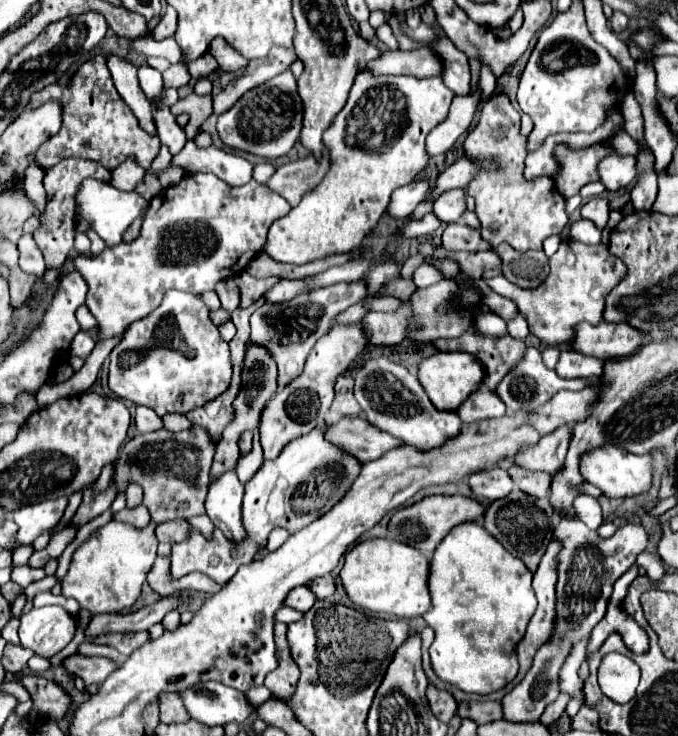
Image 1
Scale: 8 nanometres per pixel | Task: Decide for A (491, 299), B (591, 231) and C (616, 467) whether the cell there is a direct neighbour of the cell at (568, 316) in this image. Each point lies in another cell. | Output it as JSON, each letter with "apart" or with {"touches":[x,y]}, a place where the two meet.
{"A":{"touches":[502,295]},"B":{"touches":[584,243]},"C":"apart"}

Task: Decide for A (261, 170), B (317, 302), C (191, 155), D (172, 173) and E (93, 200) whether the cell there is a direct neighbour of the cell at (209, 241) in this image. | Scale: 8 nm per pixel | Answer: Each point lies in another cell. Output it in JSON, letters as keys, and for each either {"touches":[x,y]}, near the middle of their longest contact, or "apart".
{"A":{"touches":[259,181]},"B":"apart","C":{"touches":[219,178]},"D":{"touches":[175,184]},"E":{"touches":[146,209]}}

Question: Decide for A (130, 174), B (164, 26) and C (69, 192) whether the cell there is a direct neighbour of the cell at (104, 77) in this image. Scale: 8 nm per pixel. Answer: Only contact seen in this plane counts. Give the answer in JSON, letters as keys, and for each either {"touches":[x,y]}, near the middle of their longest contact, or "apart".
{"A":{"touches":[134,160]},"B":"apart","C":{"touches":[82,158]}}

